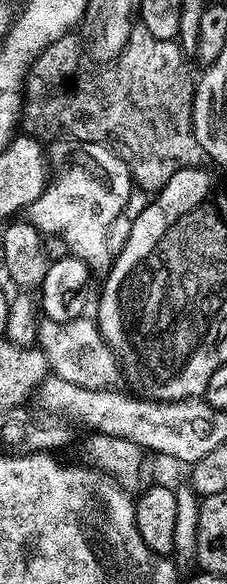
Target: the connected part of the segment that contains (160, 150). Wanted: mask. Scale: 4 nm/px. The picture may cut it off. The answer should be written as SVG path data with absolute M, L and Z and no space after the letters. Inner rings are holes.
M136 26L124 49L118 53L118 59L115 59L118 61L108 70L97 71L90 61L84 59L74 36L63 36L35 59L28 72L23 123L26 122L28 130L42 140L66 137L104 145L122 158L135 187L155 194L166 186L166 182L170 182L170 178L174 178L179 168L202 168L206 164L204 151L192 128L192 100L196 96L196 84L184 59L186 53L176 40L154 38L150 30Z

